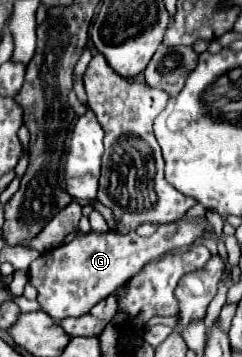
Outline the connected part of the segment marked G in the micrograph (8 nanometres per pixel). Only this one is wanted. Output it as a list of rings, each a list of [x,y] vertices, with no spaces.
[[[180,218],[174,224],[158,226],[158,230],[148,238],[142,238],[136,232],[120,236],[114,232],[100,234],[90,230],[88,234],[36,258],[28,268],[28,282],[38,290],[38,304],[52,320],[60,322],[64,318],[80,318],[94,304],[138,274],[146,262],[156,260],[170,250],[198,242],[206,228],[206,218]]]

